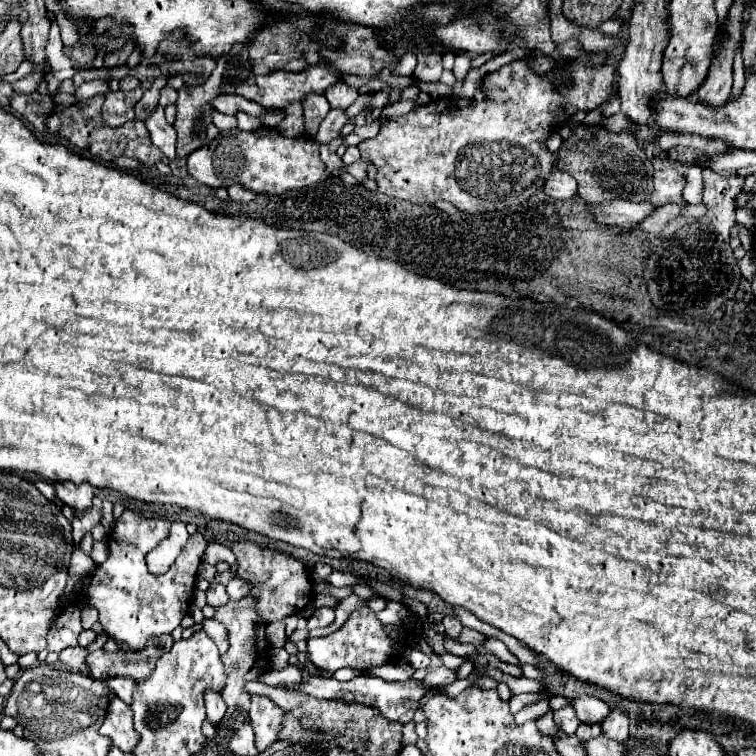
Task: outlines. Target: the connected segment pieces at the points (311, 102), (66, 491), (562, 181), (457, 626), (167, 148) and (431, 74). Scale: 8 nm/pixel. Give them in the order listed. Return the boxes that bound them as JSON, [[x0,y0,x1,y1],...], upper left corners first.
[[304,96,330,136],[56,482,94,512],[544,170,578,200],[443,616,463,640],[146,106,176,160],[414,52,442,82]]

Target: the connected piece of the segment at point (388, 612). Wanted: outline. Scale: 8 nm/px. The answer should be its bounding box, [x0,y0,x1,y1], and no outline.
[376,600,411,625]

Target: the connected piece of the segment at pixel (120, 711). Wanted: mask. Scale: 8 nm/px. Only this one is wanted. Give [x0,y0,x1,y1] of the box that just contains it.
[100,696,138,752]

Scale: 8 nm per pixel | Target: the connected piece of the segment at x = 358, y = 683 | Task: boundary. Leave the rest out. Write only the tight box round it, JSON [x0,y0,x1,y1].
[298,676,430,724]

